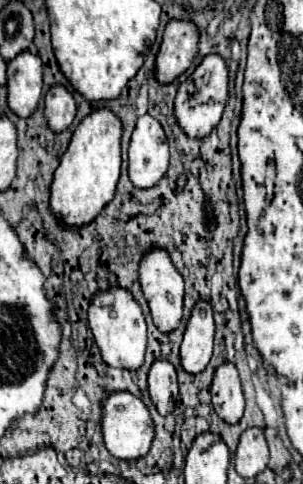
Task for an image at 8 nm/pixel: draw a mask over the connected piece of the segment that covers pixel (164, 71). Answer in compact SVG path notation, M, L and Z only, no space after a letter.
M171 20L165 28L161 50L157 54L157 78L159 82L173 82L181 76L197 56L199 30L189 20Z

